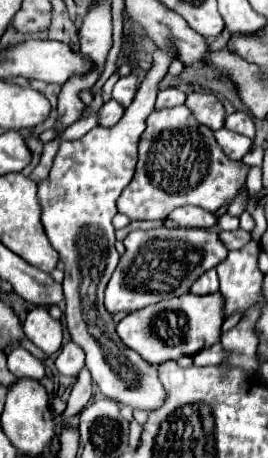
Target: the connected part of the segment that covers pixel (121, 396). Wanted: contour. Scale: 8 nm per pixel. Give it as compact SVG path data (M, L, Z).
M156 50L154 52L154 64L152 70L146 74L146 80L140 84L138 94L134 98L134 102L126 108L126 114L122 116L122 120L110 128L102 128L96 126L92 128L86 136L72 140L72 142L62 142L58 148L58 154L54 156L54 164L52 170L48 174L48 178L38 182L38 200L42 206L42 224L46 230L46 236L50 238L52 246L58 250L60 260L66 264L64 270L64 296L66 296L66 322L68 322L68 330L72 340L86 352L86 368L92 374L92 380L96 382L96 386L100 388L100 392L122 404L122 406L130 406L132 410L144 410L144 412L152 412L156 408L160 408L166 400L166 390L160 384L158 378L158 370L156 366L144 362L134 350L128 350L118 334L116 334L116 324L112 322L110 312L104 306L104 290L106 284L112 276L112 272L118 266L118 252L114 248L114 226L112 226L112 218L118 212L116 210L116 200L122 194L122 190L130 184L132 176L134 176L134 168L136 168L136 150L138 150L138 138L146 128L146 116L152 112L154 102L156 102L156 94L158 94L158 82L166 76L168 72L168 64L174 60L176 56L168 50Z

